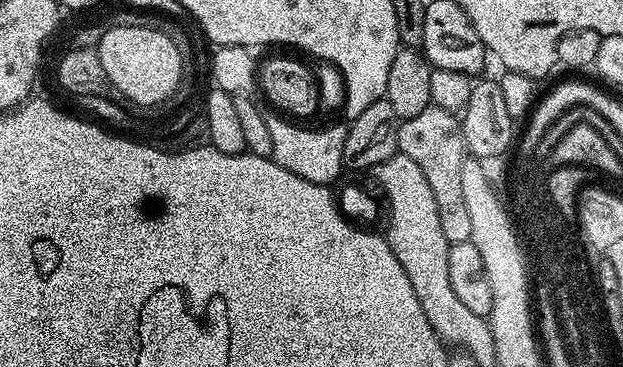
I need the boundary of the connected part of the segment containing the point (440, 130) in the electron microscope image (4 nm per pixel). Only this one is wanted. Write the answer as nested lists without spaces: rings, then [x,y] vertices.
[[[429,104],[419,115],[398,124],[397,148],[423,170],[427,183],[431,183],[431,191],[435,191],[435,203],[439,206],[439,219],[443,222],[443,235],[447,235],[450,245],[468,241],[471,218],[467,202],[463,199],[463,163],[467,159],[467,150],[460,116]]]

